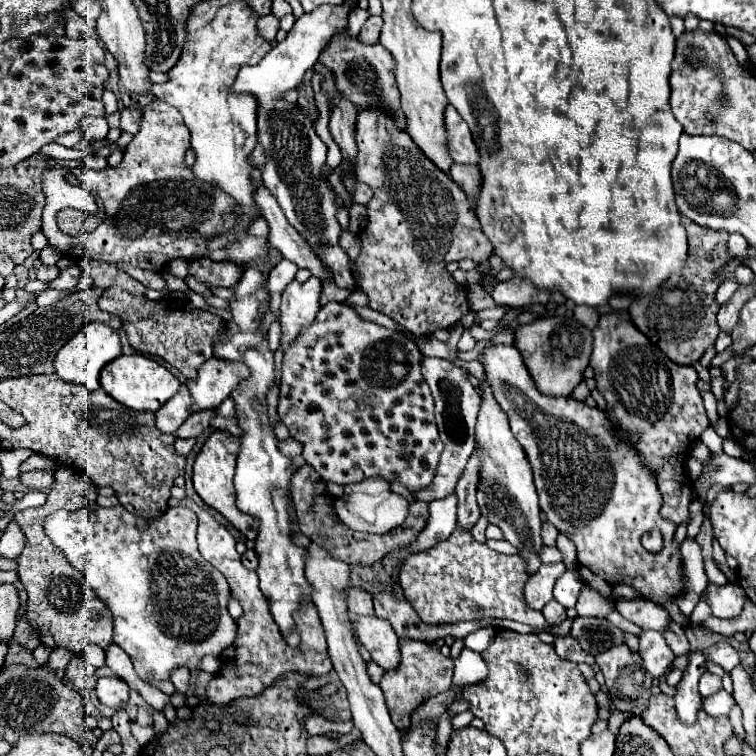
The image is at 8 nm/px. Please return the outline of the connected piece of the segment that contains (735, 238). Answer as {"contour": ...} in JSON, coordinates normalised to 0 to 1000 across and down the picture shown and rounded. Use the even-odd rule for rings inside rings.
{"contour":[[[967,308],[967,313],[964,313],[964,332],[972,340],[978,340],[978,337],[985,337],[985,329],[988,329],[985,316],[978,308]]]}

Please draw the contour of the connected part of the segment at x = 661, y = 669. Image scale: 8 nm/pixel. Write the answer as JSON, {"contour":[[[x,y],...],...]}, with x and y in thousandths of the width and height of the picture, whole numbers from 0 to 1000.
{"contour":[[[851,835],[845,840],[845,848],[848,848],[845,866],[851,872],[856,890],[861,890],[866,898],[880,893],[880,888],[885,885],[885,880],[893,869],[890,869],[885,853],[880,851],[877,840],[869,835]]]}

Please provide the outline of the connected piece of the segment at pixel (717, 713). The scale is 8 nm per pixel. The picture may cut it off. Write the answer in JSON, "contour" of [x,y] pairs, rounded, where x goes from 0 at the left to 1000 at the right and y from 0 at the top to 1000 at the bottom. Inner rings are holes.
{"contour":[[[956,911],[940,922],[933,922],[930,925],[930,938],[940,946],[940,948],[959,948],[964,946],[967,935],[970,935],[970,922]]]}

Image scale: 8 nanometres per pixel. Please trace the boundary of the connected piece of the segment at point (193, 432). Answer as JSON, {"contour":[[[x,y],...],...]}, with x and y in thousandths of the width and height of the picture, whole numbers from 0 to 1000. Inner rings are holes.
{"contour":[[[269,541],[266,546],[255,546],[242,562],[239,567],[231,573],[231,578],[247,581],[247,578],[261,578],[271,565],[276,565],[276,557],[282,554],[282,546],[287,541]]]}

